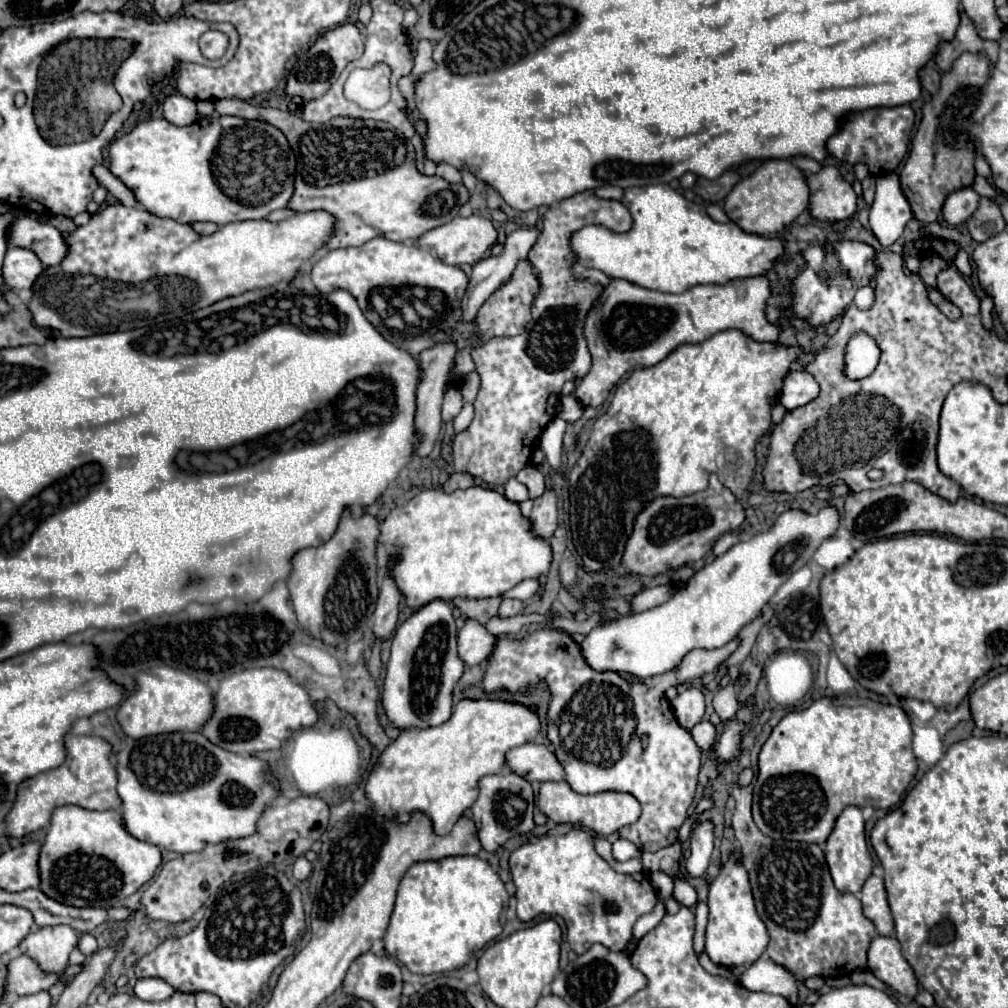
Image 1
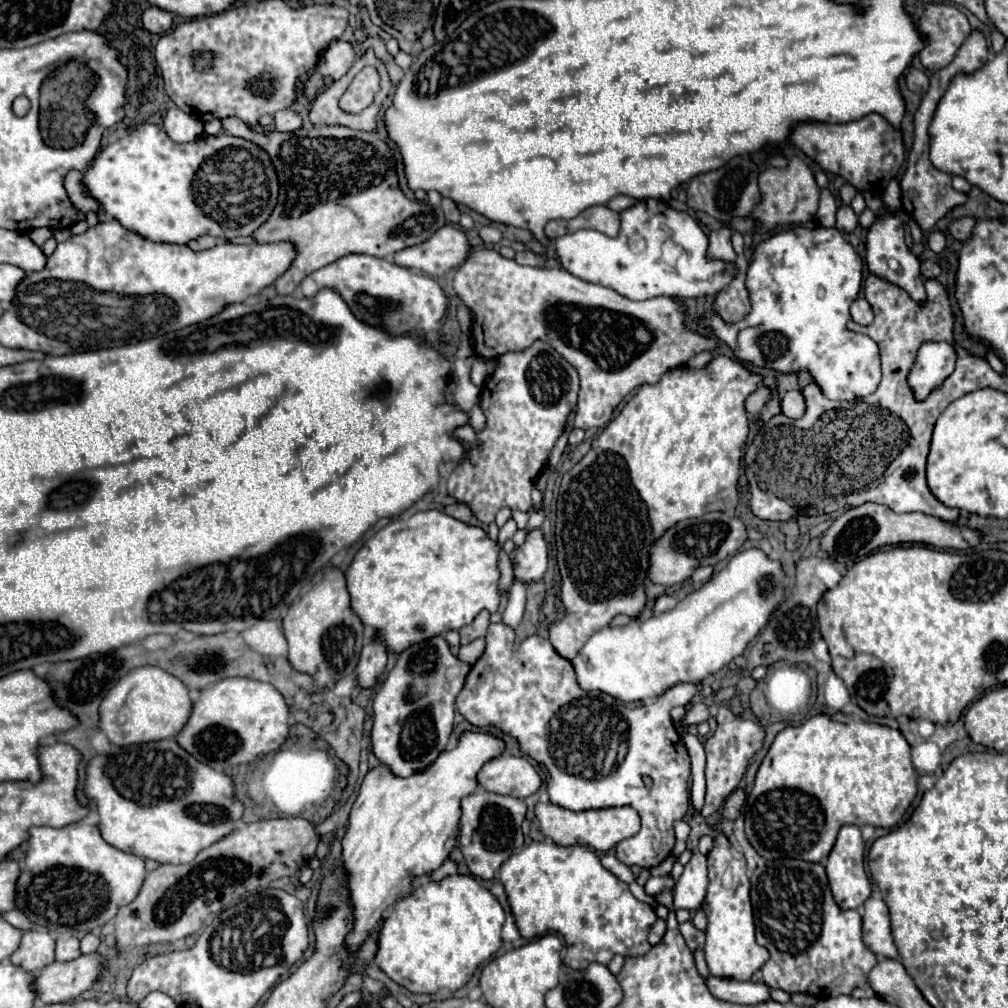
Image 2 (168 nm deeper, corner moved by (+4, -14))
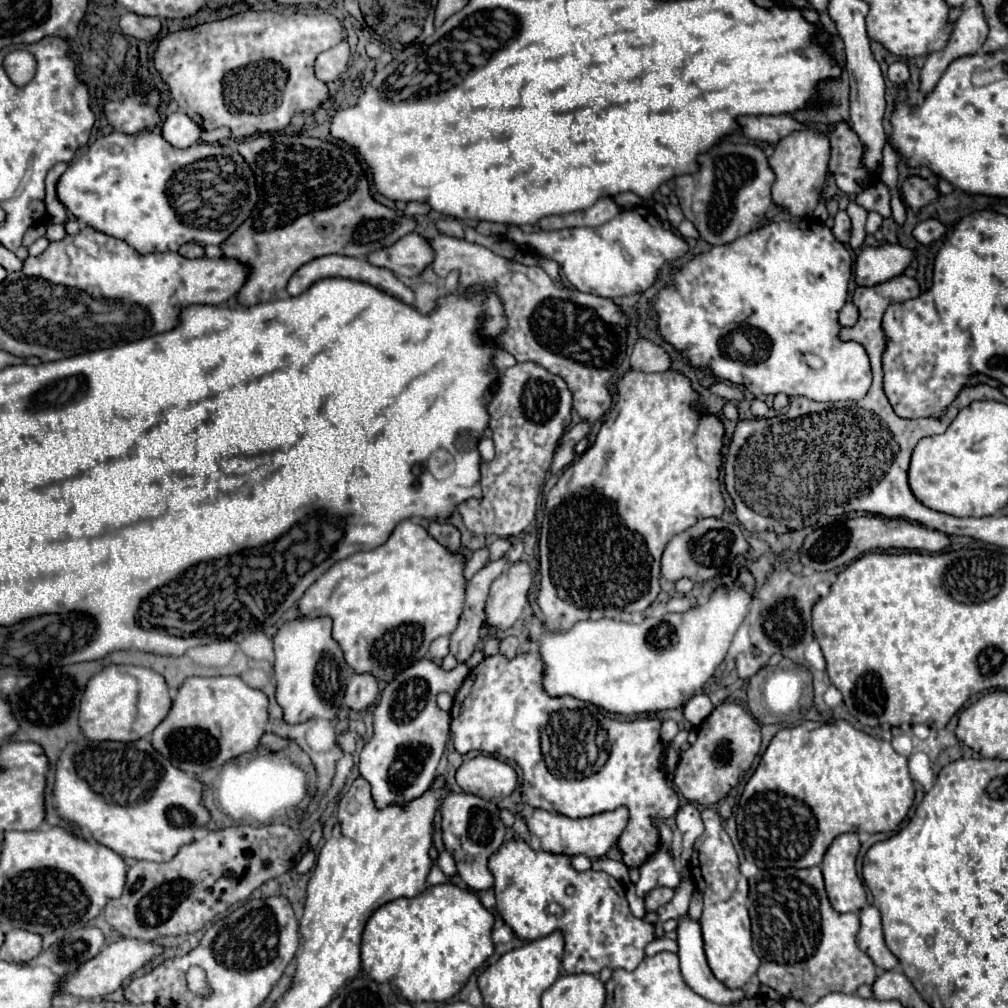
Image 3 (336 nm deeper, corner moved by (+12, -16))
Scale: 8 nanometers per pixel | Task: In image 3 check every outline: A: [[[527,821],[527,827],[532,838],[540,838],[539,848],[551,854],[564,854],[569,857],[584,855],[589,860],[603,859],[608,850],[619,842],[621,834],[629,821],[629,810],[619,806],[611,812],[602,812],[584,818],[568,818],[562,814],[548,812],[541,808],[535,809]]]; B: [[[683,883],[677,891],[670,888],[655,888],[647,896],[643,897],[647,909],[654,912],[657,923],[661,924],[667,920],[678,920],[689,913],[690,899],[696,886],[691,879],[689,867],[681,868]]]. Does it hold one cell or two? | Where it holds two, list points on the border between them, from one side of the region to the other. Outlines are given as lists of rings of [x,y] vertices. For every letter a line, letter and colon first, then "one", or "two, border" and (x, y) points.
A: one
B: two, border (674, 891), (668, 901), (653, 911)

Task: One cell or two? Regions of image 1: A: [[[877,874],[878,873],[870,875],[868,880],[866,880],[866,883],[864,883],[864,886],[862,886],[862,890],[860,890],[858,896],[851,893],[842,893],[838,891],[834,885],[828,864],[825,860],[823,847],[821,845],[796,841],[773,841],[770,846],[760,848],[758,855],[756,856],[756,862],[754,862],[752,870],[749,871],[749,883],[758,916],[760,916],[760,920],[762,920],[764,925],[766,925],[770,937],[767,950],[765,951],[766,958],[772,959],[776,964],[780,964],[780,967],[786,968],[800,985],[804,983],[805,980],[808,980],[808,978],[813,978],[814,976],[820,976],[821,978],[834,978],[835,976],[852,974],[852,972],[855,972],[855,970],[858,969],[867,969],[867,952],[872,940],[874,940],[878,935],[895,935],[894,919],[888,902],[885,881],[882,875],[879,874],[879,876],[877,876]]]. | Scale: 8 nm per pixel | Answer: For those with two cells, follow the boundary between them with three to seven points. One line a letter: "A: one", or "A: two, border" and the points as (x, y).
A: two, border (858, 896), (862, 912), (871, 921), (879, 934)

